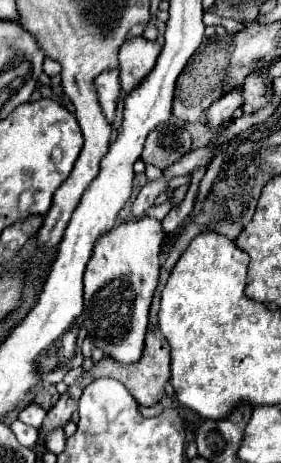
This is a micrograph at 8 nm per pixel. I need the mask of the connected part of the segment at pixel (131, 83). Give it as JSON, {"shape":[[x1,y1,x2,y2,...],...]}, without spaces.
{"shape":[[131,38,125,42,119,50,119,78,121,78,121,88,125,92,131,92,155,66,157,56,161,52,161,44,157,40,145,40,141,38]]}

